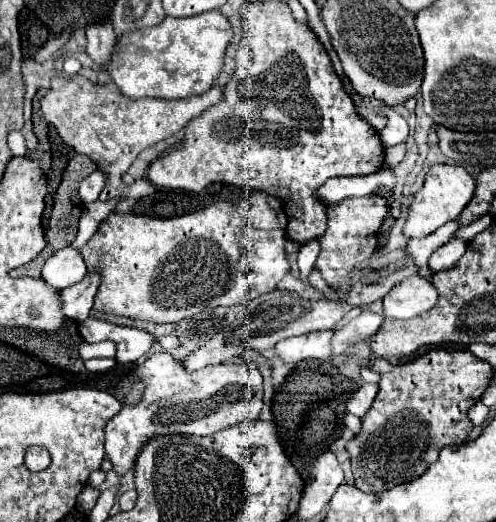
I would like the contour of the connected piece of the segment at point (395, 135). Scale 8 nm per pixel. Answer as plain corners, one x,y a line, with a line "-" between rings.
362,97
362,101
364,101
370,109
378,109
378,111
384,111
384,113
388,115
388,125
386,125
386,129
380,133
384,147
390,147
390,145
396,145
396,143
406,141
406,137
408,137
408,123
406,123
404,117
400,117
392,107
384,105
382,101
368,99
368,97

